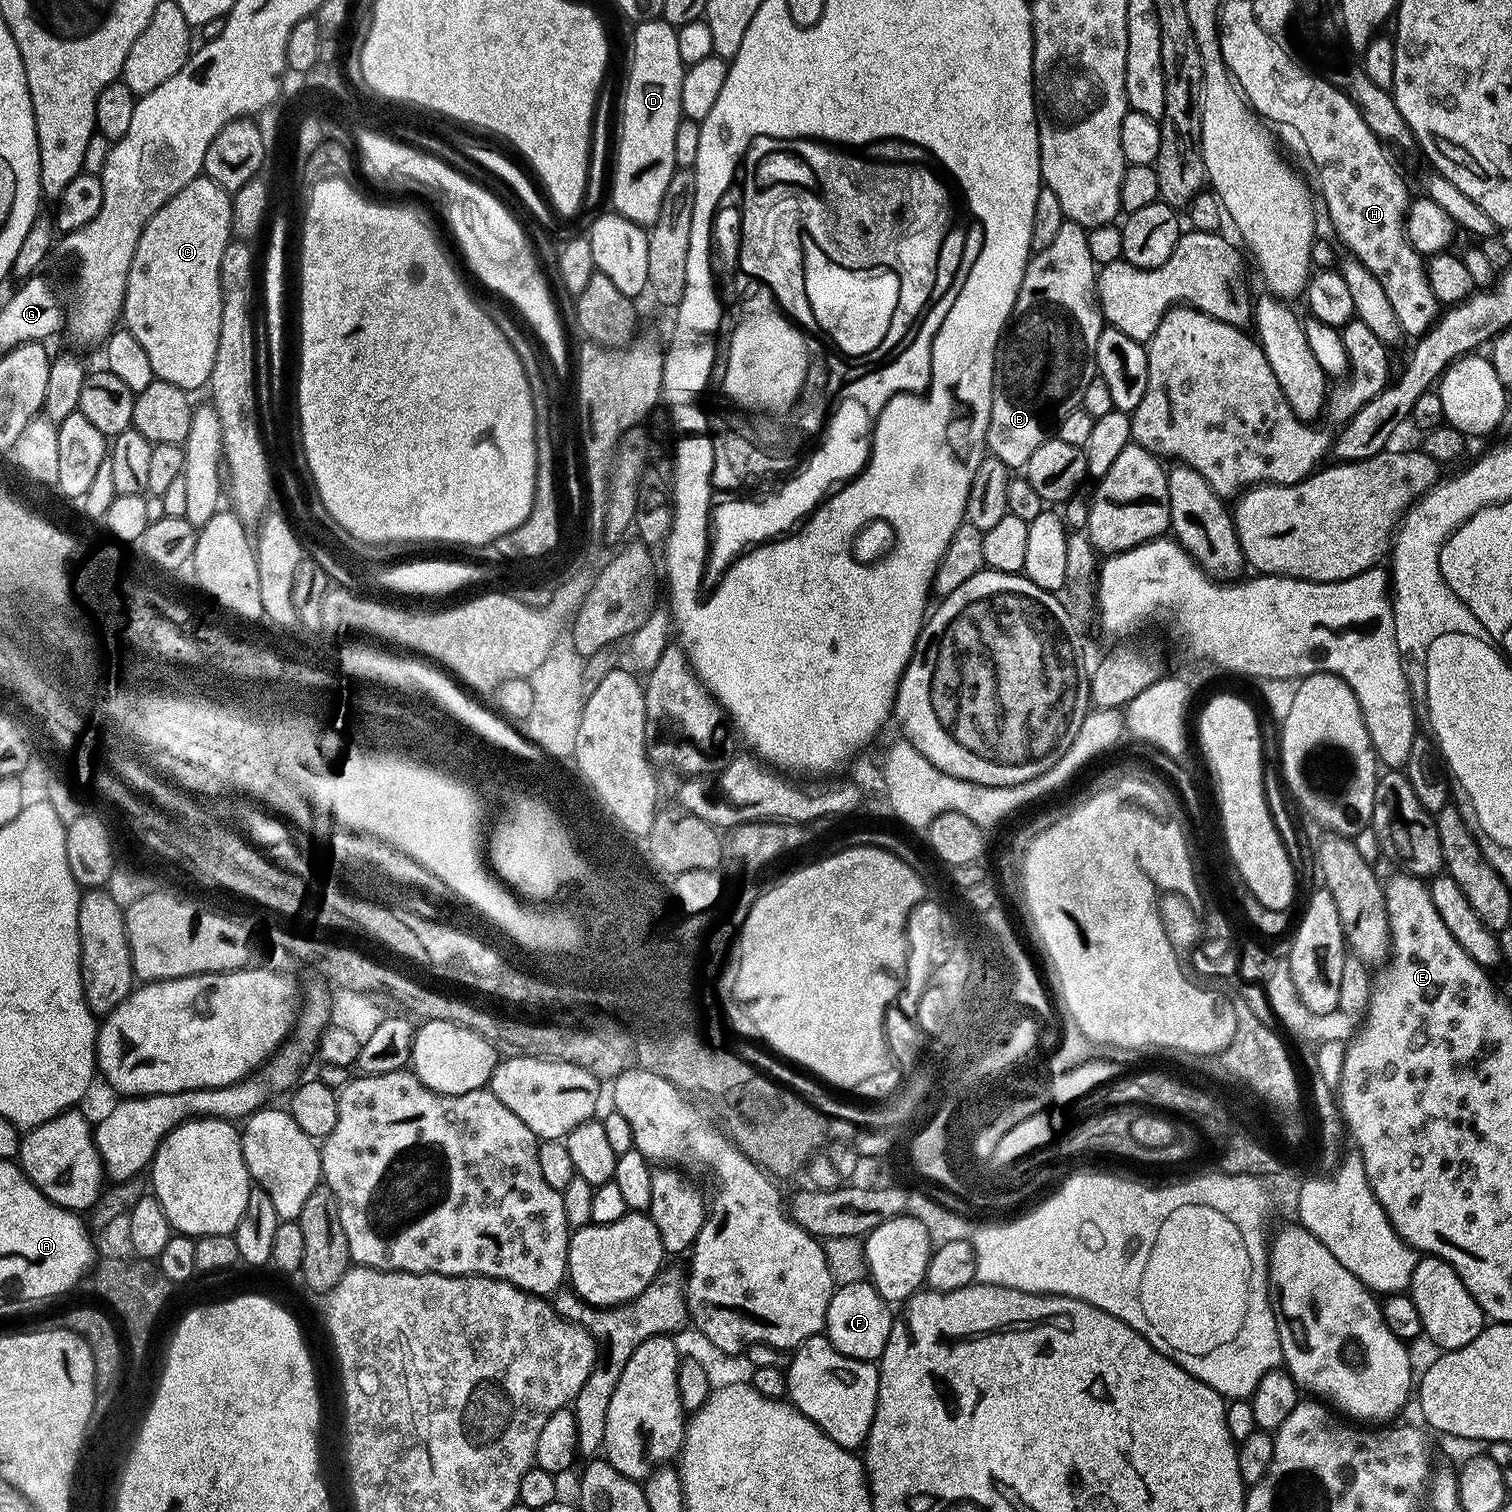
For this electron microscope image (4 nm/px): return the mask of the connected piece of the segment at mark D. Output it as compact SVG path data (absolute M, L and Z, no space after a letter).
M663 18L645 20L635 25L636 33L632 36L632 65L628 68L628 81L624 84L624 105L620 108L620 145L616 148L616 169L612 172L612 204L611 207L620 215L630 218L630 222L641 226L650 226L658 218L658 210L662 210L662 194L666 194L666 186L670 186L670 178L675 174L674 134L678 131L678 122L682 118L682 78L686 65L678 58L678 34L673 25L667 24Z

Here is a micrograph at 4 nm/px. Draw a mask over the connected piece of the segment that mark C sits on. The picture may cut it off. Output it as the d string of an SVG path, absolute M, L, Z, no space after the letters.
M201 174L174 198L170 198L146 222L130 262L123 327L138 338L142 350L150 357L153 377L165 380L185 390L209 383L214 370L214 354L218 350L218 334L222 326L222 290L220 289L220 259L230 243L232 196L222 186Z

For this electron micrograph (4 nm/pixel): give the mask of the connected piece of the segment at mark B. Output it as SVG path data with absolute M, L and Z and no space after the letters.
M1065 220L1058 229L1058 234L1050 241L1050 246L1046 246L1046 250L1035 253L1029 259L1022 278L1022 286L1018 290L1018 298L1014 302L1014 310L1010 314L1008 325L1005 326L1004 333L1000 336L1000 341L996 347L996 361L992 363L992 401L990 402L990 426L986 430L986 442L988 443L988 452L997 456L1010 470L1023 469L1024 464L1030 462L1030 454L1034 454L1034 450L1038 450L1038 446L1042 446L1042 442L1053 439L1056 427L1060 425L1062 418L1066 418L1066 414L1070 414L1070 410L1083 405L1086 386L1090 386L1090 382L1097 379L1098 338L1106 327L1104 316L1100 312L1100 299L1096 293L1097 271L1096 259L1090 254L1088 229L1083 228L1081 224L1075 224L1073 220Z

